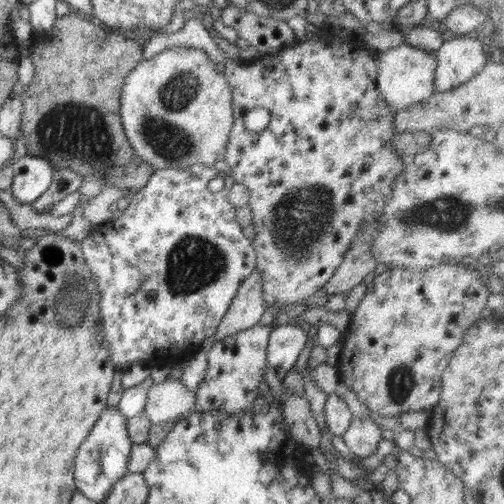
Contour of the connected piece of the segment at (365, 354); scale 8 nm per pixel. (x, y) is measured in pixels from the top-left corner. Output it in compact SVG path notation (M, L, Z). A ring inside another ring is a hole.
M465 263L438 264L425 270L390 268L376 275L351 314L352 324L349 324L349 328L352 328L352 336L341 339L336 365L342 373L343 382L370 412L384 418L397 417L410 411L431 411L440 400L440 377L452 354L462 343L466 331L486 308L489 294L478 272L470 270Z

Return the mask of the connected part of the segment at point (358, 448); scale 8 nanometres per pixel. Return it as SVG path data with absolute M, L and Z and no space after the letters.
M354 417L346 432L341 436L350 452L359 458L372 456L382 438L383 428L372 418Z

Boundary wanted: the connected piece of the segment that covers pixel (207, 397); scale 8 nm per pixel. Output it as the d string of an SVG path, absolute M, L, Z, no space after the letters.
M256 324L253 328L234 332L220 342L216 342L207 353L208 369L200 381L196 394L195 409L202 412L222 412L226 416L236 416L250 410L260 396L260 384L268 372L266 350L269 344L271 326Z

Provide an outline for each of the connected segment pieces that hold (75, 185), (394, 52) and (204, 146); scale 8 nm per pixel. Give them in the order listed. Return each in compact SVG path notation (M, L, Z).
M60 168L60 170L54 171L52 185L47 192L44 192L40 198L37 198L31 204L33 210L40 213L42 210L50 208L50 206L66 198L68 194L78 191L81 184L82 180L77 176L76 172L72 172L68 168Z
M402 43L375 56L377 90L386 100L385 104L393 109L394 114L412 106L418 106L432 96L435 90L435 69L437 68L437 59L434 54Z
M174 46L152 59L144 58L125 79L120 105L122 127L128 142L136 155L155 170L196 164L212 167L216 160L224 160L233 124L232 92L219 66L214 65L202 50Z

